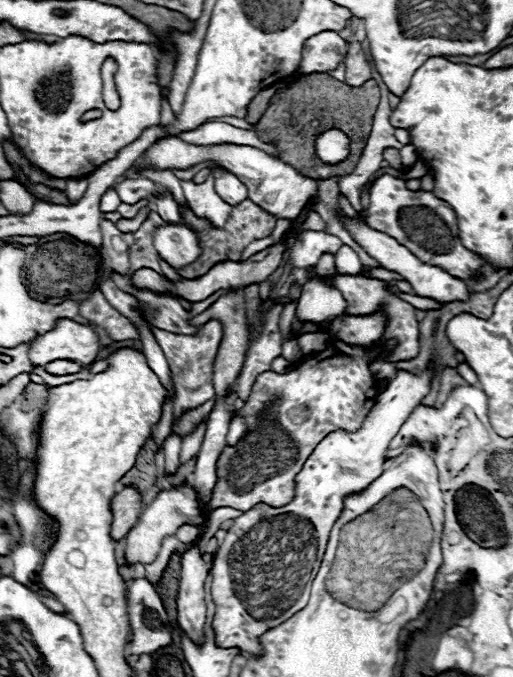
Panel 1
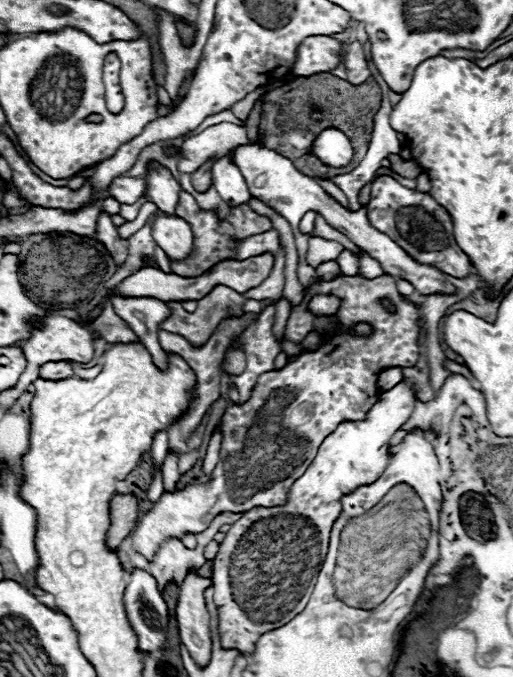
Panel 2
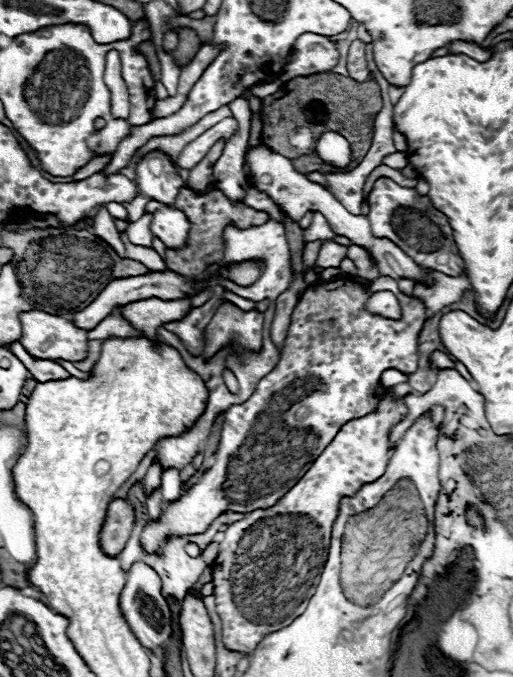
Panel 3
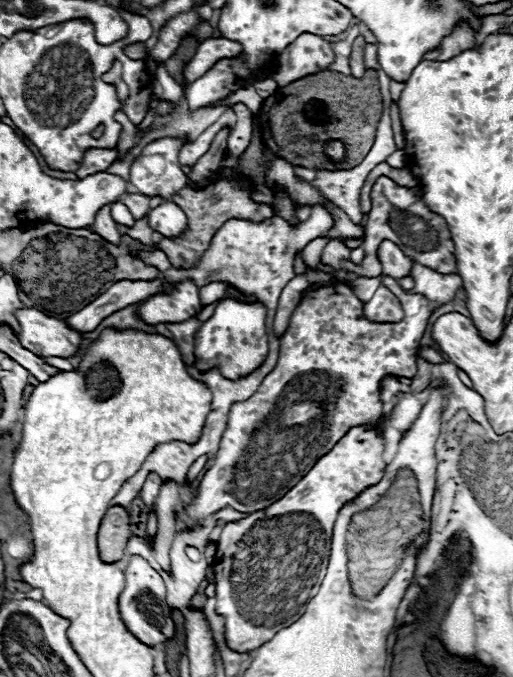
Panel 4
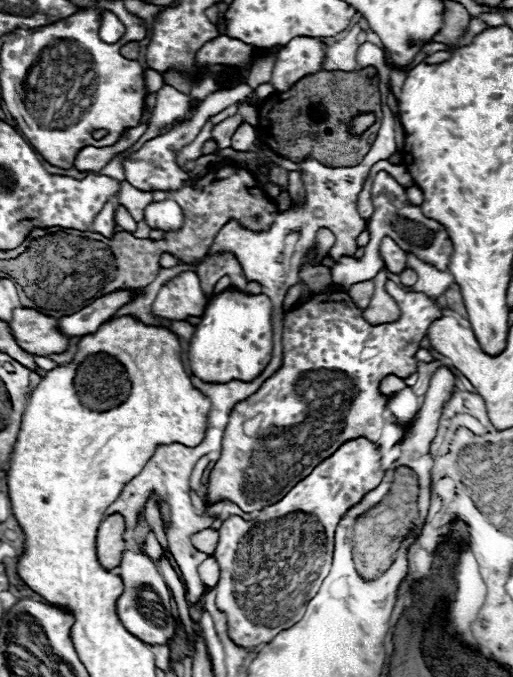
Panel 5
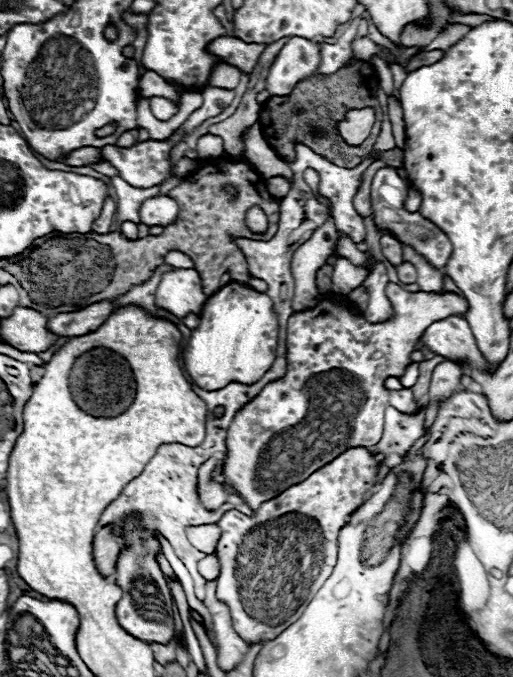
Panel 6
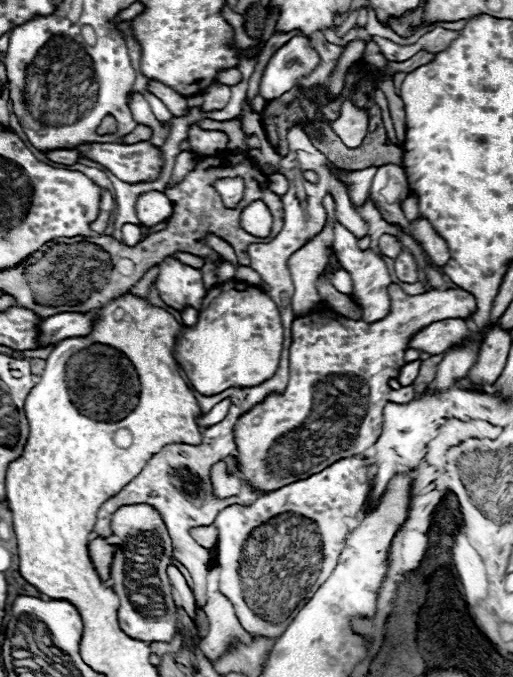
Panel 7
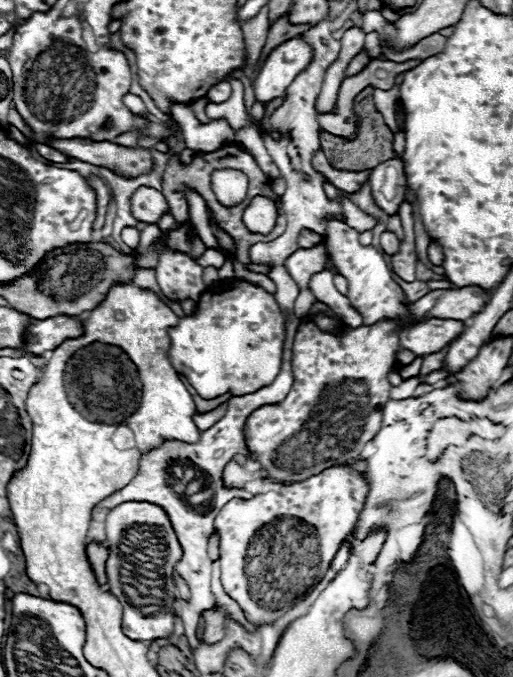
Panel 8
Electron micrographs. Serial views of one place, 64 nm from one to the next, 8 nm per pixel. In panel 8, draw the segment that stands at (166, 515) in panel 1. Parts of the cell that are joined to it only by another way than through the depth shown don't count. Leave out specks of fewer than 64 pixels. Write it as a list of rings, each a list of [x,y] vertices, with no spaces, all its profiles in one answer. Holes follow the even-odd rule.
[[[464,286],[456,290],[432,290],[418,302],[412,302],[410,312],[414,318],[436,316],[466,322],[486,306],[490,296],[492,292],[484,292],[478,286]],[[306,320],[300,324],[296,344],[292,348],[292,372],[294,386],[280,404],[258,408],[246,422],[248,452],[256,454],[258,464],[268,472],[268,478],[282,482],[300,482],[308,476],[320,474],[322,470],[358,458],[362,446],[376,436],[380,430],[382,408],[388,402],[390,382],[388,372],[398,366],[396,352],[398,332],[396,322],[378,322],[374,326],[360,326],[356,330],[344,328],[340,336],[320,332],[314,322]]]

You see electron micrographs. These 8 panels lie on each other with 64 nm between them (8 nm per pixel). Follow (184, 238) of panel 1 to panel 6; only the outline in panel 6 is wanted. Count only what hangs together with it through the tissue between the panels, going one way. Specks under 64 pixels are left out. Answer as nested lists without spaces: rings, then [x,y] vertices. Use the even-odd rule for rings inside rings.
[[[152,196],[140,206],[140,220],[148,226],[168,226],[178,216],[178,204],[168,196]]]

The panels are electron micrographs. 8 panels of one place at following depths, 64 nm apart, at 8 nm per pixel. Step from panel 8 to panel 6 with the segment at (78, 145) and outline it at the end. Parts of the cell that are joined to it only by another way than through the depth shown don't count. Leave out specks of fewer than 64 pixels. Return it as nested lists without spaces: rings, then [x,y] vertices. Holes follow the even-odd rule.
[[[172,134],[172,138],[164,142],[146,140],[138,142],[132,148],[120,146],[104,146],[102,160],[110,162],[122,180],[132,184],[134,188],[150,188],[162,184],[172,174],[170,164],[170,148],[180,140],[180,134]]]

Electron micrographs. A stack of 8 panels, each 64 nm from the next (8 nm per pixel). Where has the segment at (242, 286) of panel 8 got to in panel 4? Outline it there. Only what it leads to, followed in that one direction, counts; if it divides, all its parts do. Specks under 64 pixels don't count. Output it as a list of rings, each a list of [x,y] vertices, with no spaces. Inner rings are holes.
[[[222,298],[216,302],[214,314],[200,326],[194,338],[194,364],[200,372],[216,368],[226,380],[238,380],[260,368],[268,356],[268,332],[266,332],[266,306],[256,302],[240,302],[234,298]]]

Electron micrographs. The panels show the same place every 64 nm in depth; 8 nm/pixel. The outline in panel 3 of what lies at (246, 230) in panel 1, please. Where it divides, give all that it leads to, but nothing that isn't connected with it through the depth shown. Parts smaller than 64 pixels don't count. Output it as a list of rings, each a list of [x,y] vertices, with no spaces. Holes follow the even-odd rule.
[[[182,188],[180,194],[176,196],[174,202],[176,208],[180,208],[188,220],[190,220],[190,234],[188,234],[188,242],[184,248],[174,250],[174,248],[166,248],[166,260],[168,260],[168,270],[178,272],[182,276],[190,276],[196,272],[202,272],[208,264],[220,260],[224,246],[222,246],[222,230],[228,224],[236,224],[236,226],[248,226],[248,224],[264,224],[268,220],[266,212],[258,212],[250,206],[246,206],[244,202],[232,202],[230,198],[226,198],[226,194],[220,188],[212,188],[206,194],[196,194],[190,188]]]

